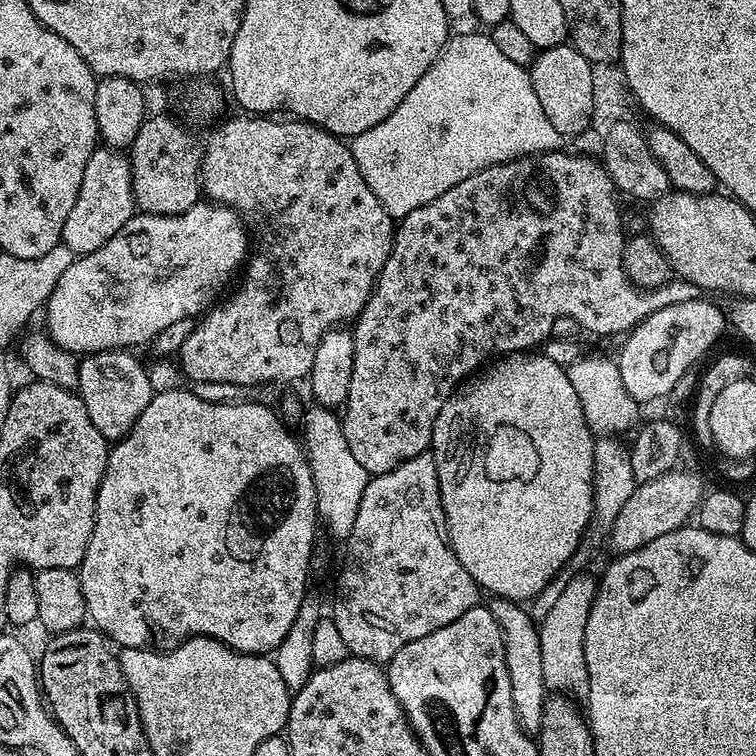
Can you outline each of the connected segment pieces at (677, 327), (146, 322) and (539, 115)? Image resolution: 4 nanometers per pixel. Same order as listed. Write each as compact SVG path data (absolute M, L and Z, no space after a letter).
M707 299L682 302L678 306L666 306L666 310L650 313L644 321L627 333L625 340L628 341L620 348L618 363L622 382L635 400L644 402L644 400L656 400L659 396L660 399L667 397L674 382L678 382L678 378L682 378L682 374L686 374L688 368L700 362L696 360L702 359L719 342L720 335L723 334L724 328L726 329L726 312L723 307L719 308L718 305L711 304Z
M211 202L196 204L190 210L183 212L181 216L133 215L132 219L126 222L126 226L122 226L122 230L118 230L118 234L114 234L114 238L110 238L110 242L106 242L101 248L94 250L90 254L76 256L69 269L62 274L62 278L54 286L54 290L49 295L46 303L46 310L48 310L47 336L62 350L77 354L132 350L135 349L135 344L147 345L162 330L166 330L166 326L170 326L174 322L182 322L189 318L199 317L217 303L218 297L233 283L234 277L243 269L247 261L250 251L250 237L246 231L245 221L242 222L239 219L243 220L233 209L226 208L223 204L214 204Z
M484 34L484 36L453 35L440 51L440 57L430 66L430 70L426 70L426 74L422 74L422 78L418 78L418 82L414 82L414 90L410 90L410 94L406 94L406 98L402 98L402 102L398 102L398 106L394 106L392 113L382 122L378 122L378 126L370 126L370 130L353 136L350 140L352 157L354 162L358 162L358 170L366 182L366 186L370 186L370 190L374 190L374 198L378 198L378 202L382 202L384 209L394 218L403 218L406 214L410 214L410 210L418 210L418 206L426 206L426 202L434 202L434 198L438 198L438 194L446 194L446 190L450 190L450 186L458 186L458 182L470 178L470 174L474 174L478 170L489 168L495 164L504 164L508 160L518 160L522 156L555 152L561 147L561 144L562 137L558 134L558 130L554 130L554 126L550 126L550 118L546 118L546 110L542 110L542 102L538 102L538 94L534 94L529 69L510 62L510 58L506 58L499 52L498 46L494 46L491 35L488 34Z

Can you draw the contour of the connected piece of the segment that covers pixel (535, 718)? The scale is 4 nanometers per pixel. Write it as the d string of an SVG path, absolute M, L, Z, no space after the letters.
M496 598L491 601L490 607L502 630L504 661L506 674L510 674L510 698L514 698L514 714L524 732L539 733L544 702L550 691L543 682L538 624L532 620L529 609L523 603Z

